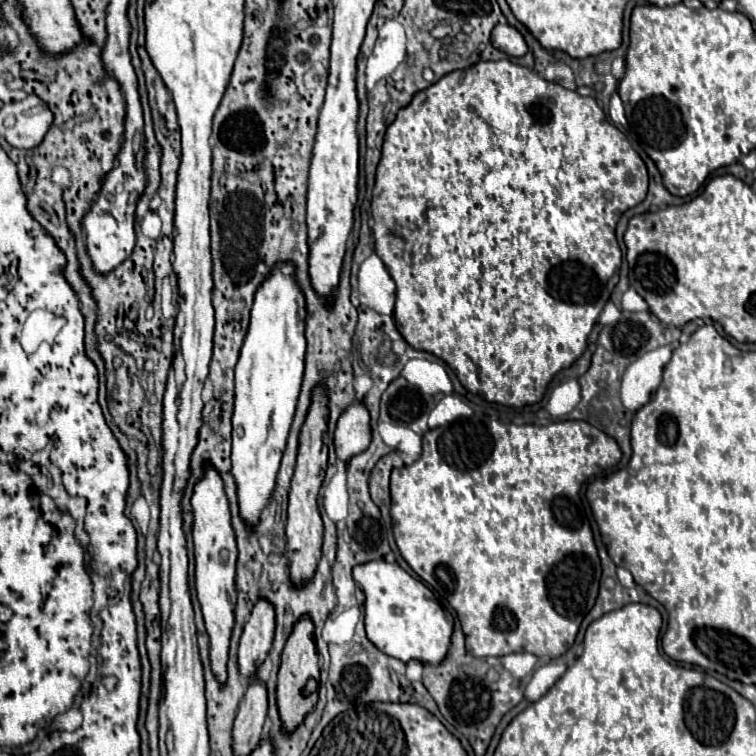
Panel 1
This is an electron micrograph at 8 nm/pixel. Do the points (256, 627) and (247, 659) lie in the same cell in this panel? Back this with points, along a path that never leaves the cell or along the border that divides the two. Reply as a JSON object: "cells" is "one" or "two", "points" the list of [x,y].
{"cells":"one","points":[[253,652]]}

